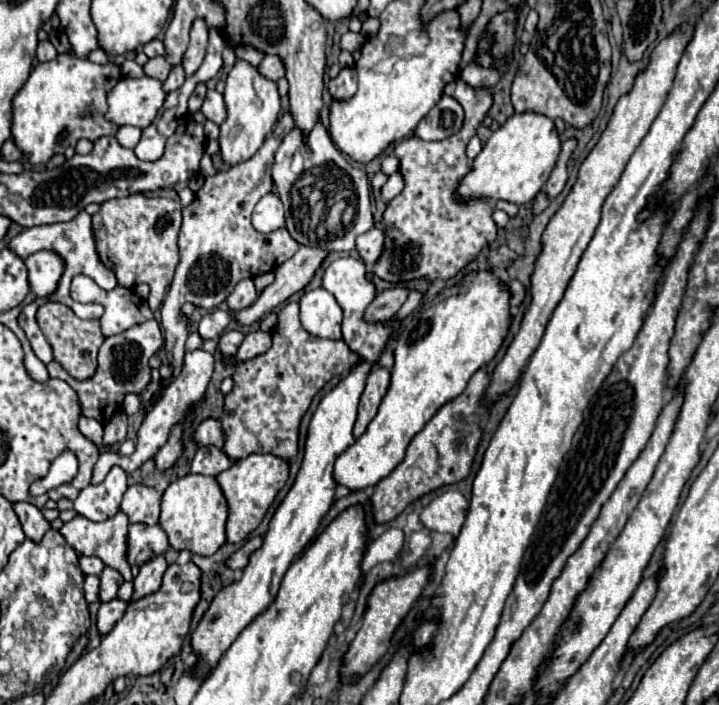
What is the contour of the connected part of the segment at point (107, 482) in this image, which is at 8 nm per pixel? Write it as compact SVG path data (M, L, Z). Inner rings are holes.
M113 466L101 484L87 486L81 490L75 500L75 512L95 522L107 520L119 512L119 504L125 490L125 472L119 466Z

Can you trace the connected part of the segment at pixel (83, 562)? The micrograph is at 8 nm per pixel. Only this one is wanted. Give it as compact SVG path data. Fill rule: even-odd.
M81 556L79 566L85 574L101 574L101 570L105 568L105 564L95 556Z

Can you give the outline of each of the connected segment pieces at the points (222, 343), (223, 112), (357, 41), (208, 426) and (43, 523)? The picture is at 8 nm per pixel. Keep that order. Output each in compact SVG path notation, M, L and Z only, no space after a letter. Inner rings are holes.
M227 330L223 336L221 336L221 340L219 340L219 350L223 352L223 354L235 354L237 352L237 348L241 346L241 342L243 342L243 334L239 332L239 330Z
M209 90L207 92L207 98L203 102L203 108L201 108L203 116L211 122L215 122L217 126L221 126L227 118L227 106L225 106L225 100L223 100L223 94L219 94L217 90Z
M345 32L343 36L341 36L341 42L339 42L339 46L357 46L357 50L363 46L363 42L365 42L365 36L363 34L355 34L355 32Z
M205 420L197 426L195 430L195 440L199 446L207 446L207 444L213 444L217 448L223 446L223 432L221 432L221 424L219 420Z
M15 502L13 510L19 516L19 522L23 526L25 536L35 540L35 542L39 542L45 536L45 532L51 528L49 522L45 520L43 512L37 506L29 504L29 502Z

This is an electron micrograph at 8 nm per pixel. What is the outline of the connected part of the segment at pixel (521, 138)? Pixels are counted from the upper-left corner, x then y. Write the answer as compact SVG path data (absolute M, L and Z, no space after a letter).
M521 112L493 132L479 156L473 160L471 172L461 178L459 194L467 198L509 200L513 204L531 202L549 180L561 152L561 138L555 122L539 112Z

